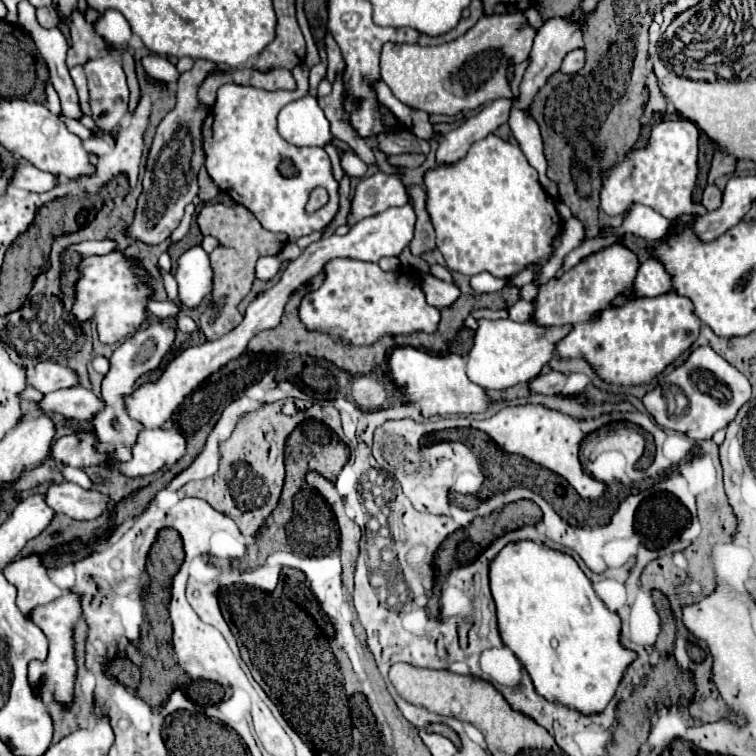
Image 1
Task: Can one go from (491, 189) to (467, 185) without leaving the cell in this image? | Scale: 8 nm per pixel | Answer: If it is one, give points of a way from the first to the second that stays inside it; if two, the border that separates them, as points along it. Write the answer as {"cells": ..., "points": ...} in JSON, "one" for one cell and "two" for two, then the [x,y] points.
{"cells":"one","points":[[479,184]]}

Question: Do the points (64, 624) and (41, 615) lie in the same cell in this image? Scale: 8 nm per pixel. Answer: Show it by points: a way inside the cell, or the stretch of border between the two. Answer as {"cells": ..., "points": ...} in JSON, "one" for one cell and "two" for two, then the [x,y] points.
{"cells":"one","points":[[55,616]]}

